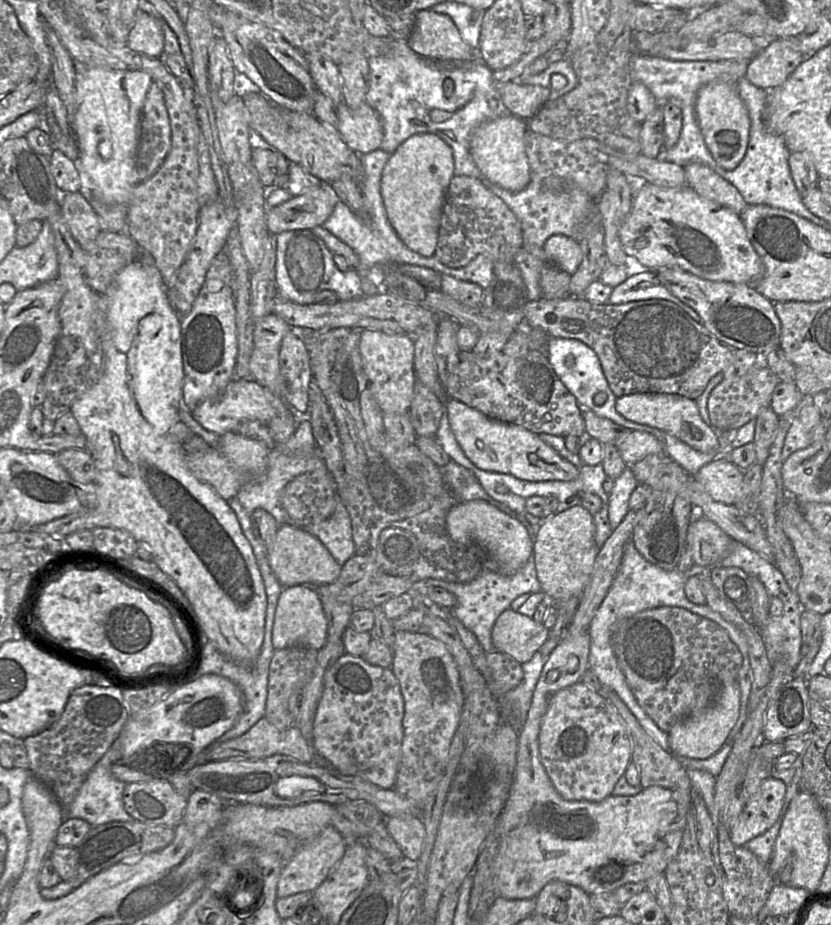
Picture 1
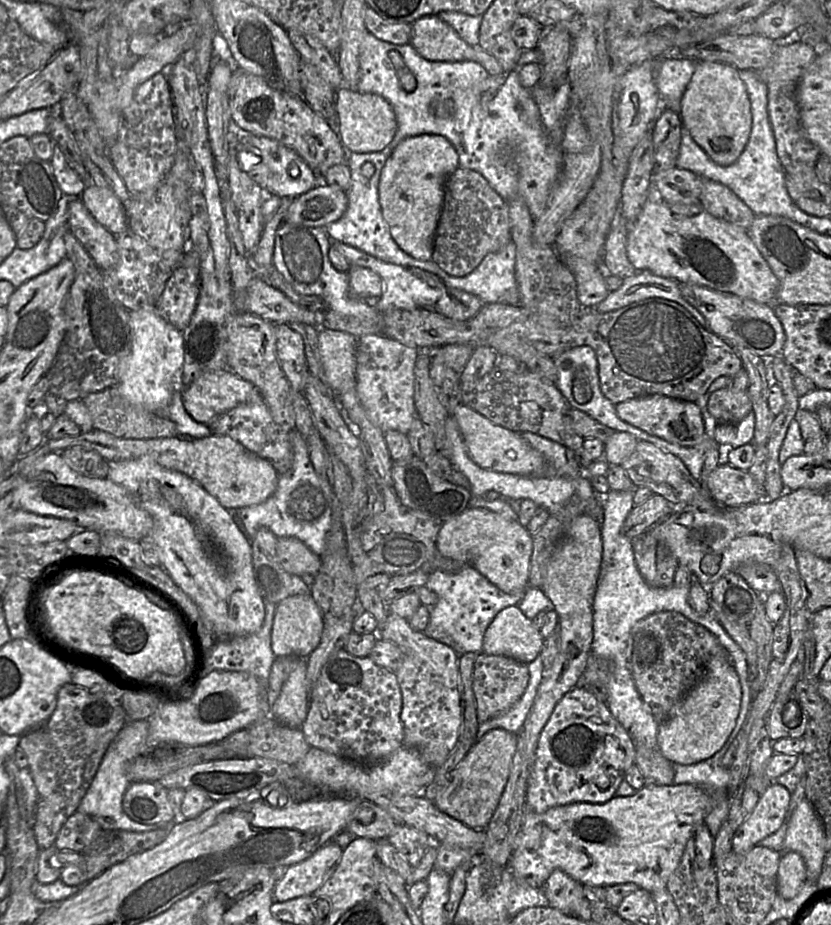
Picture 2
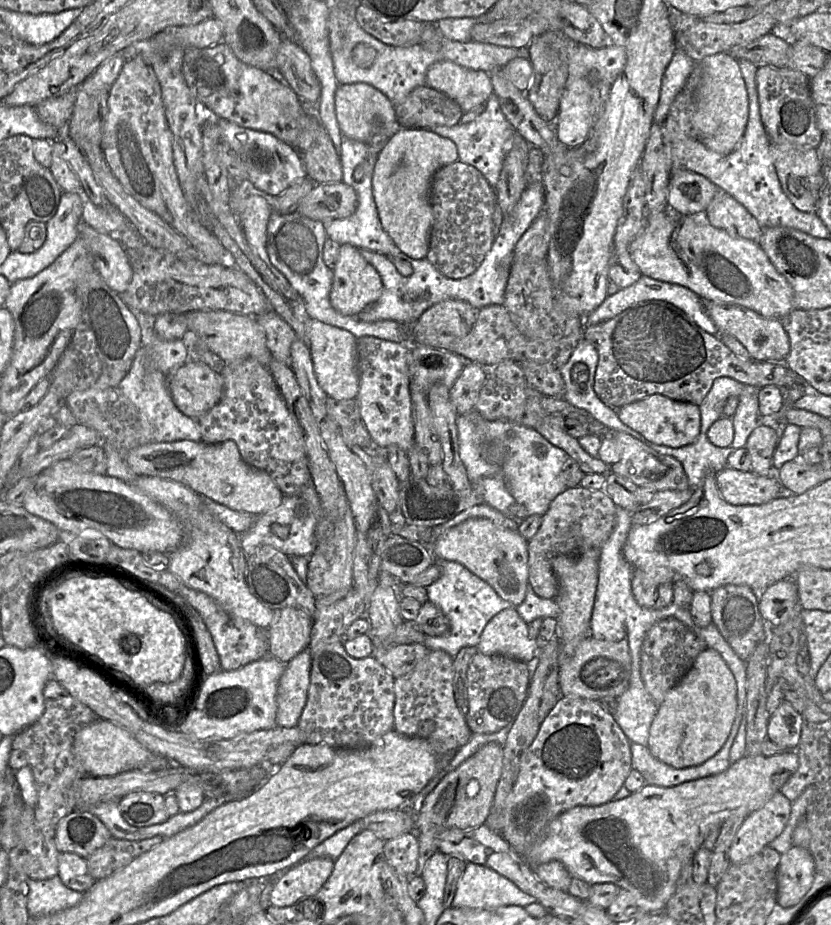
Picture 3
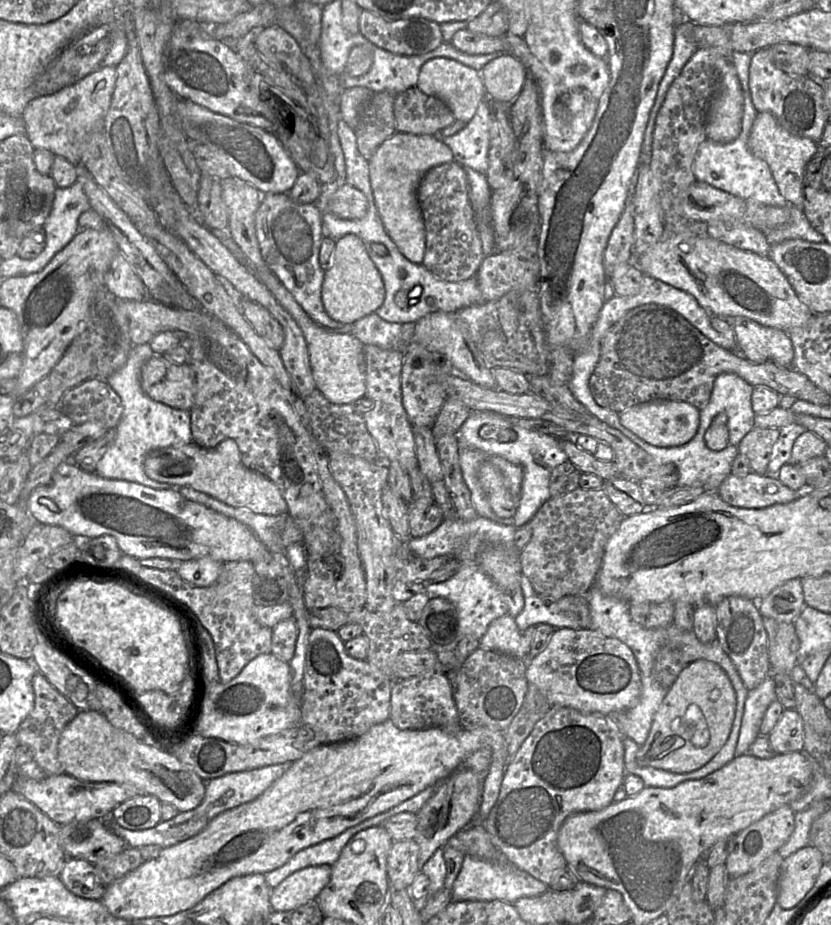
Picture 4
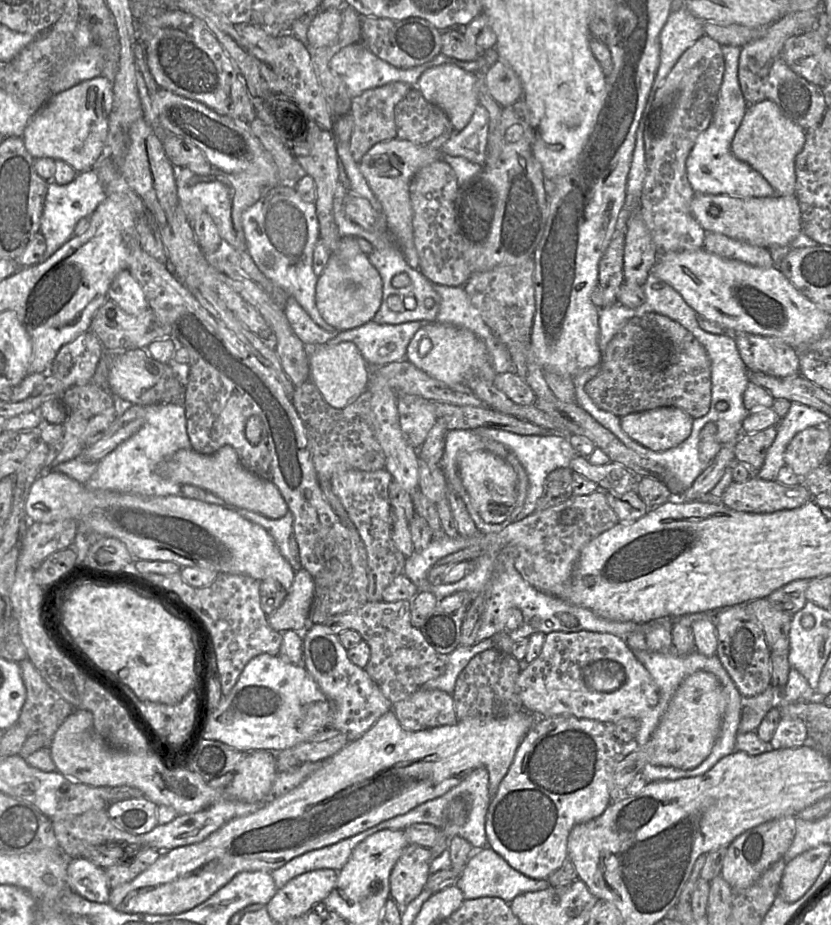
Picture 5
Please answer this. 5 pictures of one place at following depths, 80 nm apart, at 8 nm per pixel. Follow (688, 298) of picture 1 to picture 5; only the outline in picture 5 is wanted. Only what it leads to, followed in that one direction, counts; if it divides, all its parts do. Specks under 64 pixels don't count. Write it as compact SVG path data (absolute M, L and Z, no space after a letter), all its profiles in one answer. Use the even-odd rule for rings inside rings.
M735 332L733 337L748 371L777 377L800 374L797 349L782 340L748 332Z

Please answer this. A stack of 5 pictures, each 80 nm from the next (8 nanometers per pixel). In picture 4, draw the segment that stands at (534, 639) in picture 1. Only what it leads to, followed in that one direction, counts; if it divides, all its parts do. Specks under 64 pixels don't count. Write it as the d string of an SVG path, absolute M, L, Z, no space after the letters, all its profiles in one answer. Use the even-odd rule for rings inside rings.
M507 614L495 619L490 624L480 640L479 648L527 660L529 651L523 648L521 634L515 618Z

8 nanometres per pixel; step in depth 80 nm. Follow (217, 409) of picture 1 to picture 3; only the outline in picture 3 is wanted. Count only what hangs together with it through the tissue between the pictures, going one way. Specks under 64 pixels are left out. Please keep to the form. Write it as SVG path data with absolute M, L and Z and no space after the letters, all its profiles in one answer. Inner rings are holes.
M186 362L166 376L175 406L198 420L211 410L223 395L223 379L218 370L204 363Z

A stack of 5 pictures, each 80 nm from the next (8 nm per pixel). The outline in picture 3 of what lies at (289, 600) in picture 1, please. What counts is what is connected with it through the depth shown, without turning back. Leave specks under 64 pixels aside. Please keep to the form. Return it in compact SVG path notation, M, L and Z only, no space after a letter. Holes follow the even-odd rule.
M284 608L276 611L268 629L269 655L283 663L290 662L309 646L313 619L304 611Z

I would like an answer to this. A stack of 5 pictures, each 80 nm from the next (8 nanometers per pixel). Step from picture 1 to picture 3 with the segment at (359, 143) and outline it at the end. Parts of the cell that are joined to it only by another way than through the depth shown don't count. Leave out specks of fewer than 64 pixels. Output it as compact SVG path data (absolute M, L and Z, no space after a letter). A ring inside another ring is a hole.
M367 84L341 85L335 95L336 119L342 136L368 143L378 123L382 124L386 139L400 130L395 115L395 107L380 91Z

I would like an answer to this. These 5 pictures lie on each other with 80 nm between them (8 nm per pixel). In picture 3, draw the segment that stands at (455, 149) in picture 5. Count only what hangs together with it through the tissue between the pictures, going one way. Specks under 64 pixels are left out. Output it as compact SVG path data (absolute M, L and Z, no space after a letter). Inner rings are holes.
M494 94L486 101L484 111L471 122L451 127L436 126L427 130L451 140L457 148L458 161L476 168L493 188L499 180L505 156L514 147L514 137L518 134L504 116L499 99Z

